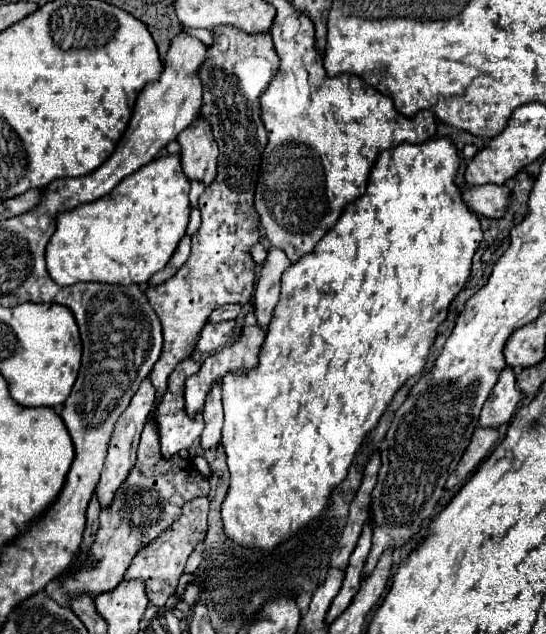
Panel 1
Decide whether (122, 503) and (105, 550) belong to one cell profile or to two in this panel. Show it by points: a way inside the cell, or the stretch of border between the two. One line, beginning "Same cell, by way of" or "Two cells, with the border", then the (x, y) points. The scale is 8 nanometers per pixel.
Same cell, by way of (121, 531)

